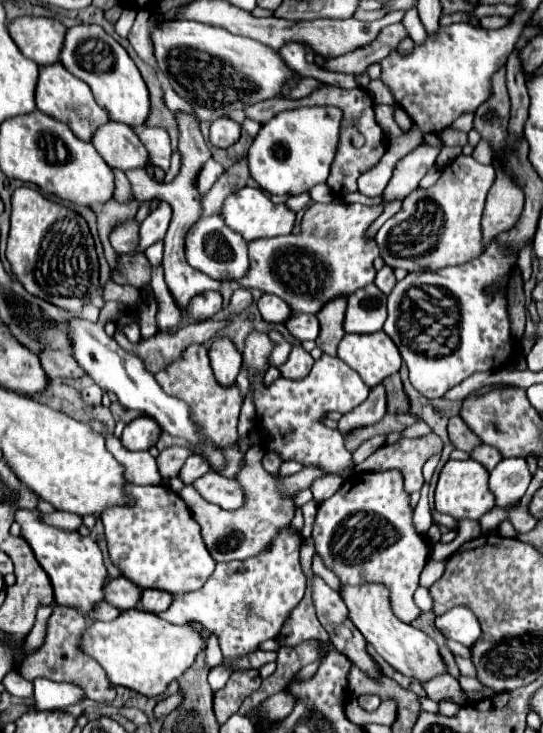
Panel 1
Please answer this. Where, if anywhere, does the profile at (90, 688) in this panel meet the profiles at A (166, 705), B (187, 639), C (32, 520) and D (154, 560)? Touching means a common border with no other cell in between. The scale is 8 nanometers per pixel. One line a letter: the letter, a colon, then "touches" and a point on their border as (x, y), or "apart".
A: apart
B: touches (93, 658)
C: touches (70, 607)
D: apart

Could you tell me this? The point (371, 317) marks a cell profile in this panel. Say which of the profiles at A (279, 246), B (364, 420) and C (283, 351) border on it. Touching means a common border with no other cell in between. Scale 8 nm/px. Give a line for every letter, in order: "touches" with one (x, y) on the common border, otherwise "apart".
A: touches (360, 288)
B: apart
C: apart

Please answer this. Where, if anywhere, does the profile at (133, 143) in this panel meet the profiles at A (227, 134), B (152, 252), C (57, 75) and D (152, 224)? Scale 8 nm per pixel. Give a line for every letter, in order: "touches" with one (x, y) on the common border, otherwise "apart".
A: apart
B: apart
C: touches (99, 128)
D: apart

